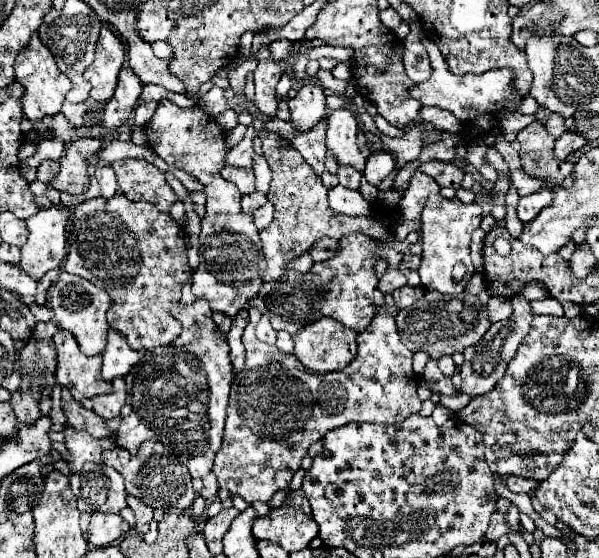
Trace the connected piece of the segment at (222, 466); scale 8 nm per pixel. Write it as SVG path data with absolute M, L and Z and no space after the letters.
M384 305L380 311L374 313L372 317L372 323L362 331L358 333L356 337L356 342L358 344L358 353L356 359L342 371L334 371L334 373L314 373L314 371L308 371L294 355L288 355L288 353L282 353L278 347L274 345L266 345L262 343L256 333L254 333L254 325L248 325L246 331L244 331L244 347L246 347L246 367L244 367L244 373L238 375L238 383L234 383L236 387L232 387L230 391L230 405L228 405L228 417L226 417L226 431L224 431L224 441L222 441L222 449L216 453L216 463L212 467L212 473L218 477L218 487L220 489L227 489L232 495L238 495L244 497L248 503L252 501L262 501L262 503L268 503L272 499L272 495L276 491L282 491L282 489L288 489L290 487L290 481L292 481L292 475L300 469L300 461L302 457L306 455L308 447L316 441L320 441L330 429L338 429L342 425L348 425L348 423L386 423L386 425L398 425L402 423L408 415L412 413L420 413L422 409L422 401L416 393L416 375L412 371L412 353L406 349L406 345L402 345L400 341L400 335L396 331L396 309L390 309L388 305Z

